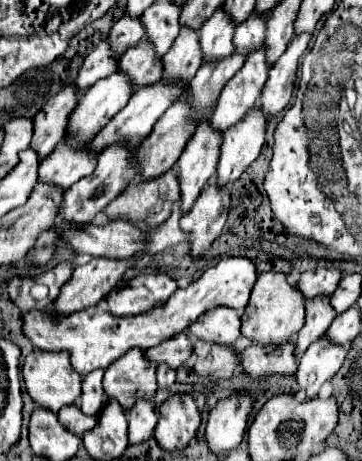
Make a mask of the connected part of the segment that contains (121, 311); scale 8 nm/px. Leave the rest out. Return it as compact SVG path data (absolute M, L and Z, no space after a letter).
M137 275L125 285L117 285L105 297L111 315L137 315L159 303L165 303L177 289L169 275Z

